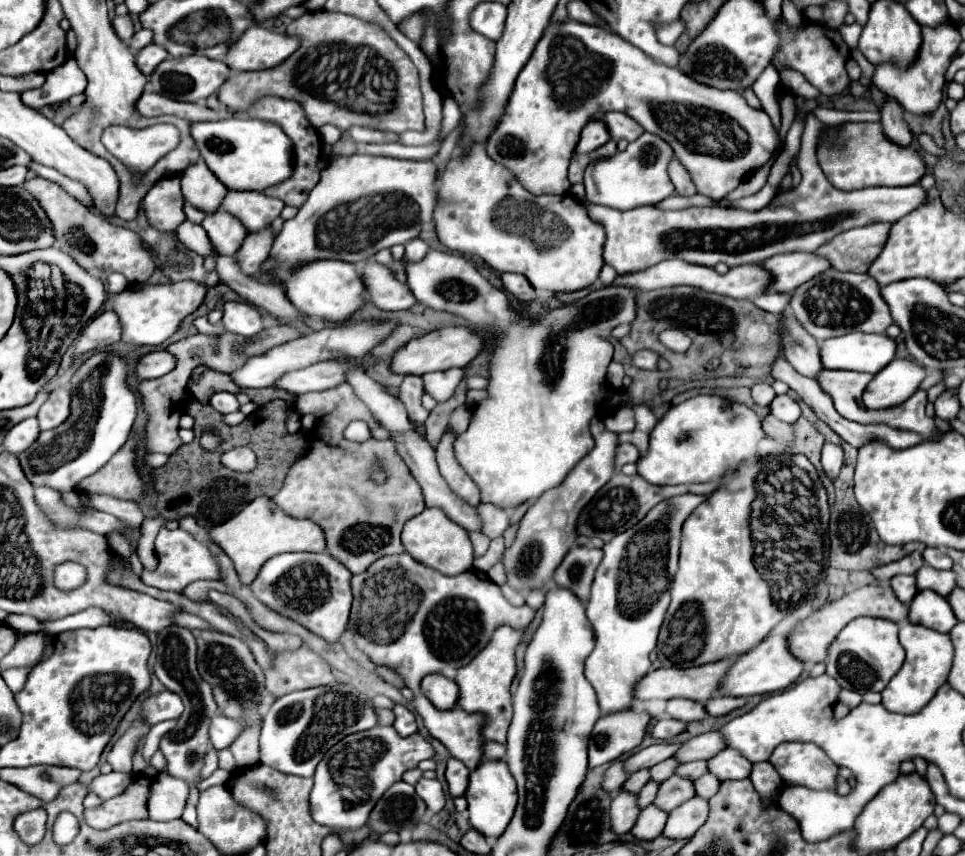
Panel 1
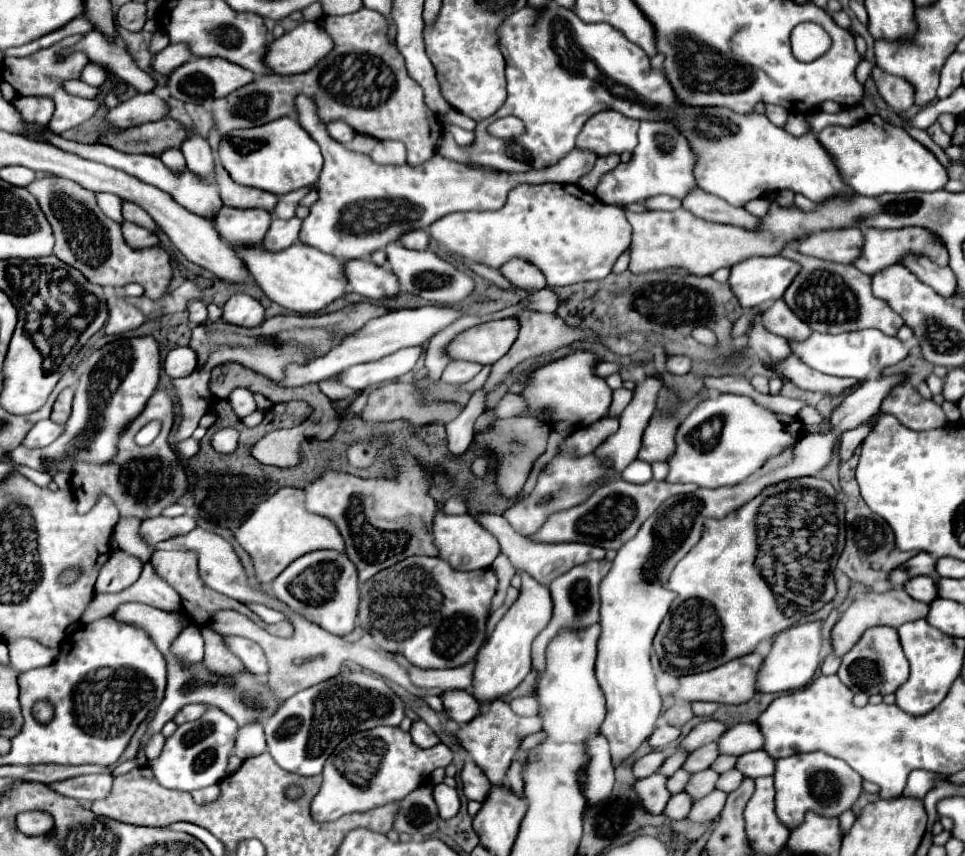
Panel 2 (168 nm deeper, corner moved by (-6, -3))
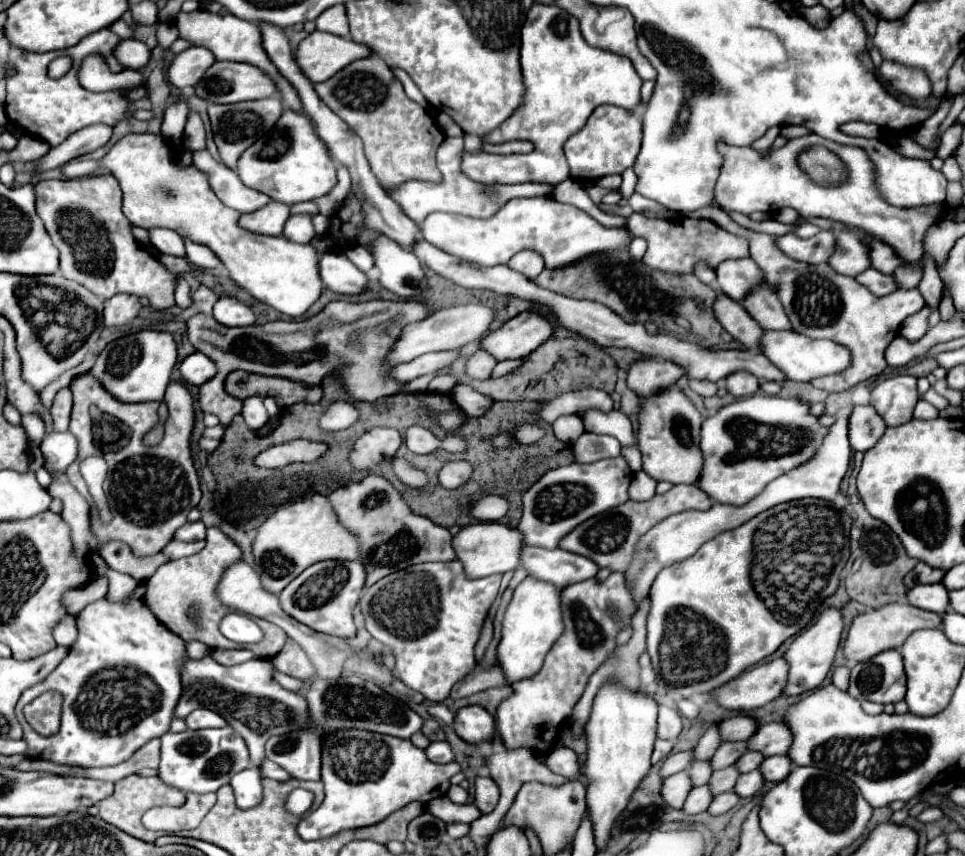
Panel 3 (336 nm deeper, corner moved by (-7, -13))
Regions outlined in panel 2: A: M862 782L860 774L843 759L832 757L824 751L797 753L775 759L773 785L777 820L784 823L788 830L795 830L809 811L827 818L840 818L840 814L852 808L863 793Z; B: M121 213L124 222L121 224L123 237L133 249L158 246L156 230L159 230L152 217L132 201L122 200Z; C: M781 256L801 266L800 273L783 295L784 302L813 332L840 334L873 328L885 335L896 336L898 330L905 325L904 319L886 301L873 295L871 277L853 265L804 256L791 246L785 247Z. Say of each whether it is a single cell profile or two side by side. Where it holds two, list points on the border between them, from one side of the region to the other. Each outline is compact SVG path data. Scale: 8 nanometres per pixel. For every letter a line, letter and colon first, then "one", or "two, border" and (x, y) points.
A: one
B: two, border (125, 221), (136, 222), (154, 232)
C: one

